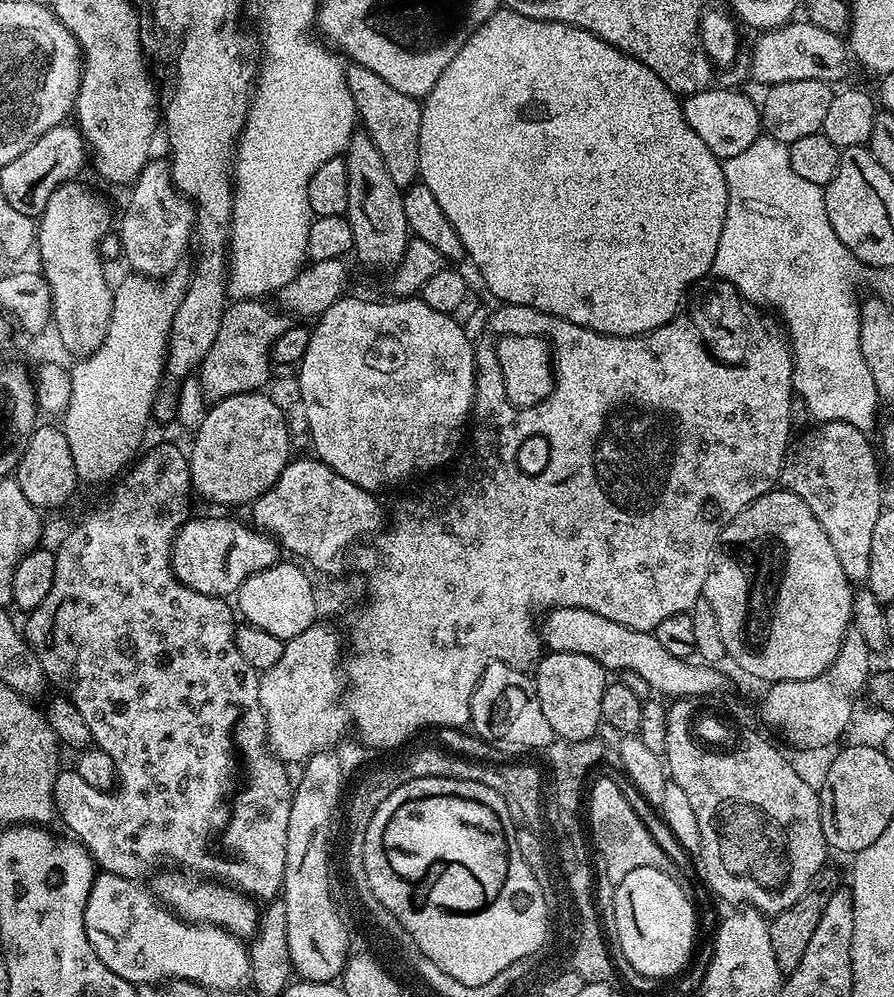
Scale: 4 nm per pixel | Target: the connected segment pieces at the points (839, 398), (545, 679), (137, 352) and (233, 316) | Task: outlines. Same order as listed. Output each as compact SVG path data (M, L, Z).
M764 134L761 135L760 139L755 140L750 146L746 146L746 150L742 150L742 154L734 154L734 158L723 161L724 166L724 177L726 178L726 186L728 187L728 205L726 206L726 222L722 226L722 238L718 238L718 254L714 254L714 262L712 263L711 275L718 280L724 280L730 285L735 286L736 289L740 291L741 296L748 301L749 304L753 306L759 306L761 304L761 309L772 310L768 308L777 308L780 311L779 319L782 321L783 327L786 329L787 339L790 341L790 351L792 353L792 387L794 389L795 395L800 396L804 399L804 404L808 407L808 412L813 416L813 421L816 422L846 422L850 426L854 426L858 431L868 434L877 427L878 419L876 420L876 404L878 405L878 397L876 395L876 387L874 386L874 374L870 374L870 366L866 366L866 362L862 358L862 350L860 349L860 300L858 295L856 296L856 283L860 280L860 275L866 272L865 265L861 264L857 260L856 255L854 255L851 250L849 250L842 241L838 238L838 234L834 234L834 226L830 226L830 218L826 214L826 202L824 201L824 188L819 184L814 182L806 182L806 178L800 177L799 174L794 174L794 166L790 166L790 154L788 153L788 145L778 142L773 138L773 136Z
M548 652L541 655L534 668L534 683L538 702L542 702L542 714L546 714L546 722L550 722L550 730L554 730L557 738L570 742L582 742L595 737L602 728L602 694L610 683L609 673L594 658L586 658L586 654L570 654L569 652Z
M129 274L119 285L115 285L112 293L112 317L110 318L110 326L104 341L100 343L100 348L94 350L90 355L75 361L76 365L70 368L72 377L72 393L70 394L69 406L62 415L62 427L66 434L66 442L70 442L70 454L74 454L74 466L76 467L76 475L81 481L84 480L108 480L111 476L119 477L122 470L127 469L133 463L134 457L141 451L140 443L144 440L144 431L148 428L148 420L153 419L152 403L158 395L161 376L166 370L166 353L168 350L168 336L172 333L172 319L178 310L178 306L184 297L186 287L185 281L177 278L168 278L163 283L157 282L155 279L149 279L139 274Z
M257 298L254 300L238 300L229 303L227 307L225 307L224 313L222 314L222 322L218 326L218 335L214 338L214 346L210 346L210 350L204 355L204 360L200 363L200 367L198 369L199 391L203 393L205 401L215 402L217 400L225 400L226 398L230 398L234 394L246 394L247 392L261 391L261 389L265 387L263 384L267 382L268 378L270 379L270 373L273 371L273 363L270 359L272 355L272 343L274 343L274 341L276 341L277 338L290 327L290 320L283 311L277 310L275 307L272 309L270 305L264 303L268 302Z

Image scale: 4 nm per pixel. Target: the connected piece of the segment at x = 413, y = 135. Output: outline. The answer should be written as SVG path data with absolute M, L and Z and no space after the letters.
M349 63L344 69L350 94L354 98L356 115L362 121L363 131L378 146L382 154L382 162L386 162L386 170L390 170L390 178L400 189L409 188L417 183L420 175L420 123L422 122L421 101L415 96L401 94L378 78L374 70L366 70L366 66Z

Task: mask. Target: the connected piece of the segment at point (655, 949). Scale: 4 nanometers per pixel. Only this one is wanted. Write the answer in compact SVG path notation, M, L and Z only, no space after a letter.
M649 868L633 870L630 874L626 874L626 878L622 878L620 884L615 885L614 892L616 892L616 897L612 900L612 916L616 919L616 940L620 943L620 952L624 955L625 962L640 976L672 976L675 972L683 970L684 963L687 962L688 955L692 952L692 939L696 936L696 912L692 909L692 904L688 901L687 894L680 889L680 886L682 886L680 880L666 878L666 874L662 874L662 870L650 870Z

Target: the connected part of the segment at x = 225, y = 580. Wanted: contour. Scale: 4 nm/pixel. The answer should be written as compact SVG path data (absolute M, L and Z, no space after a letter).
M200 516L190 518L176 531L172 543L172 569L190 590L225 598L235 597L236 591L254 574L274 566L282 556L282 549L273 537L251 523L227 520L226 517Z

